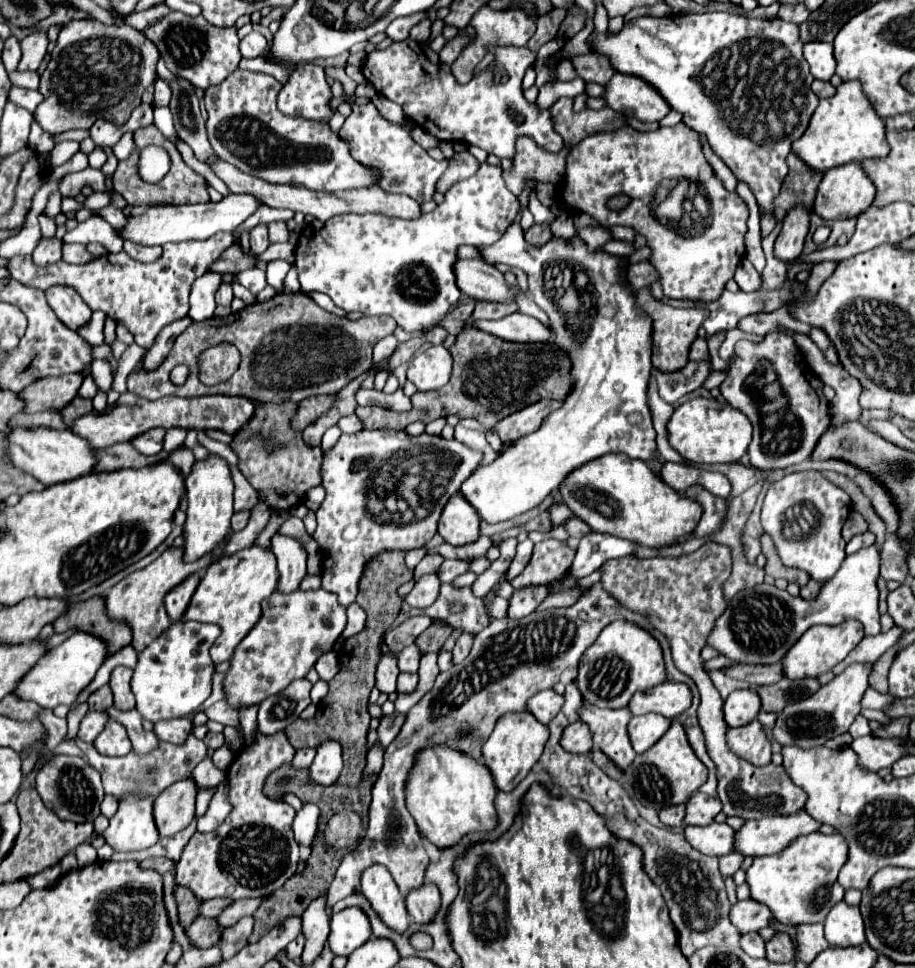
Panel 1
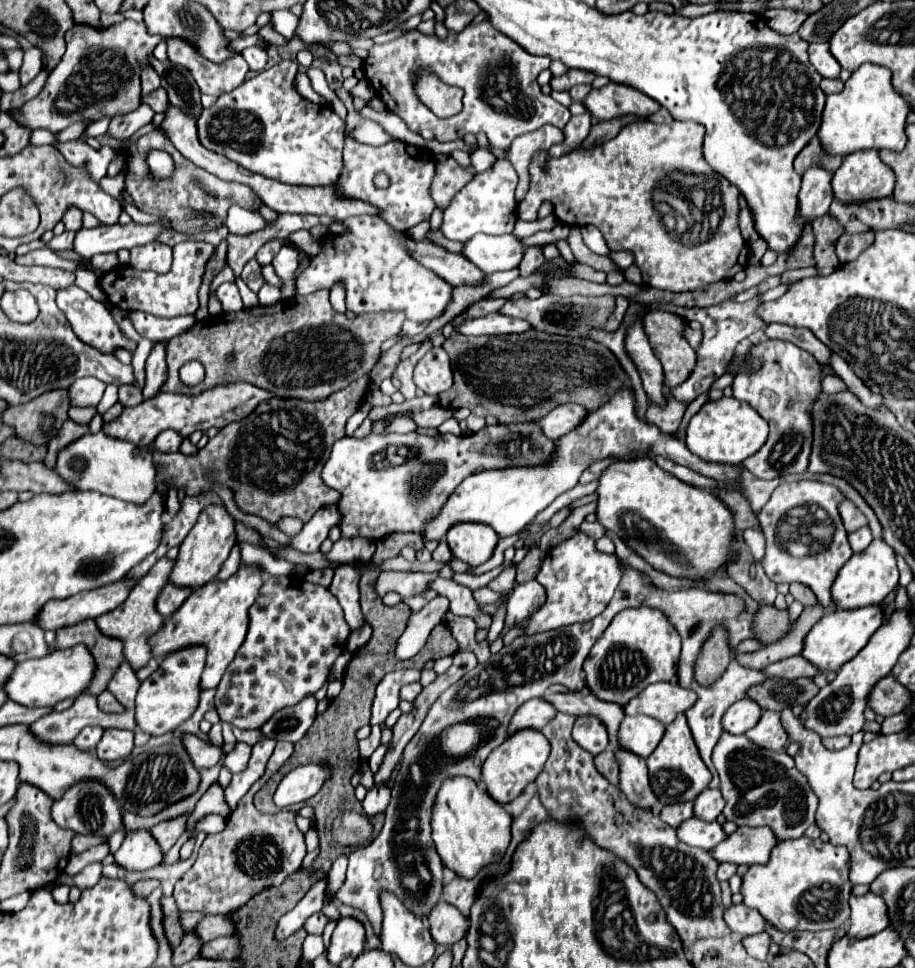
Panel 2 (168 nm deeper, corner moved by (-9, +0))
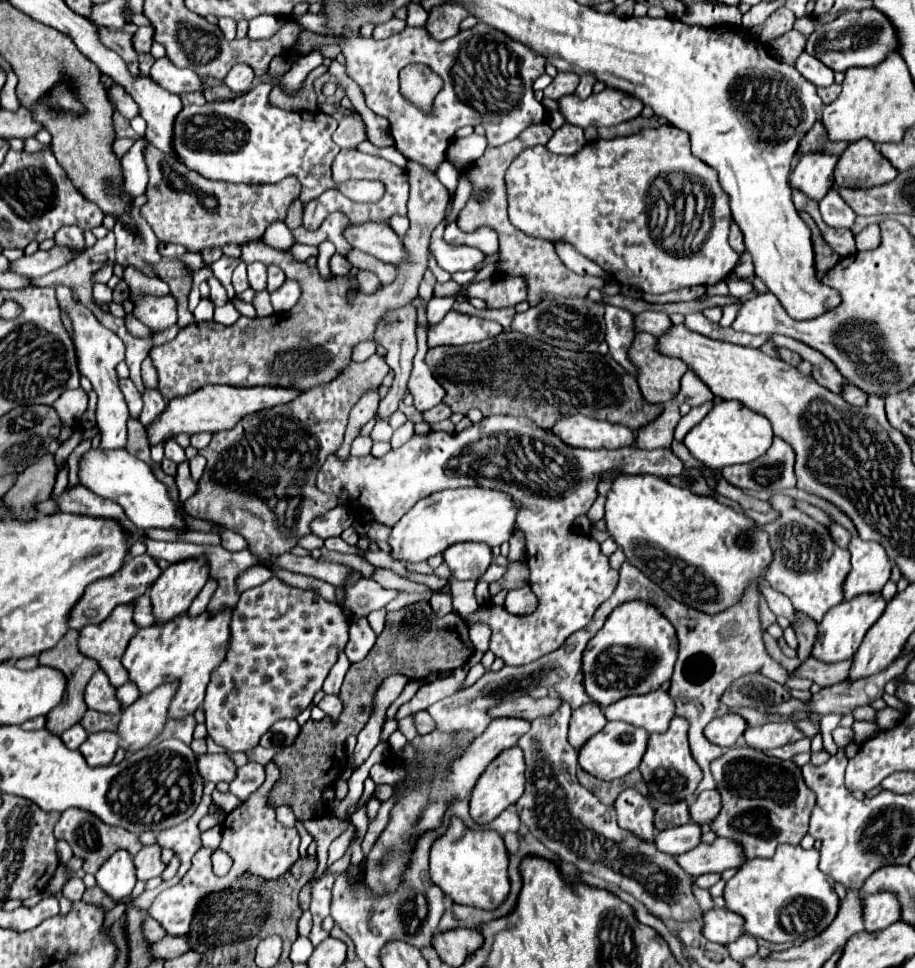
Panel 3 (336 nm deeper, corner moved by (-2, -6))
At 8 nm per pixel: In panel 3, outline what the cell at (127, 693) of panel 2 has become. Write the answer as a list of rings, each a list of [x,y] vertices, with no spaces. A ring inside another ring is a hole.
[[[100,669],[86,685],[84,697],[86,697],[88,709],[100,711],[100,713],[120,713],[122,711],[122,703],[116,697],[116,687],[108,683],[108,675],[104,675],[104,671]]]

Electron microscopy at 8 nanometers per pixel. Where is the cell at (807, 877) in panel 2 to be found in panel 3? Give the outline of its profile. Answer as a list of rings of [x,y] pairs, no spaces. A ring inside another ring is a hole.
[[[780,845],[776,849],[776,855],[770,859],[750,859],[746,861],[738,873],[726,883],[724,899],[728,903],[728,909],[744,917],[744,931],[754,937],[762,937],[774,943],[786,943],[786,941],[798,941],[798,937],[812,939],[824,931],[832,919],[836,917],[836,911],[840,909],[840,897],[834,891],[834,885],[830,889],[830,881],[826,875],[818,869],[820,853],[816,849],[802,849],[800,845]]]

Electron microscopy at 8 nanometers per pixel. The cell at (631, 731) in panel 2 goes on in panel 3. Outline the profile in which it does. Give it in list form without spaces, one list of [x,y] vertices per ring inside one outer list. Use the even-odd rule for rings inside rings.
[[[610,721],[598,735],[594,735],[592,739],[588,739],[588,743],[584,743],[584,747],[578,753],[578,763],[584,771],[604,781],[624,777],[626,773],[630,773],[640,765],[640,759],[644,757],[648,745],[648,737],[650,733],[644,731],[642,727],[632,727],[630,723],[624,721]]]

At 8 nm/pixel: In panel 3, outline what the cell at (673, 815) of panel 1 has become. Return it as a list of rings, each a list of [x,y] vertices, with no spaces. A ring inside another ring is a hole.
[[[678,801],[678,803],[672,803],[672,805],[660,805],[656,809],[654,827],[658,831],[678,827],[678,825],[684,825],[684,823],[690,823],[690,813],[688,813],[686,801]]]

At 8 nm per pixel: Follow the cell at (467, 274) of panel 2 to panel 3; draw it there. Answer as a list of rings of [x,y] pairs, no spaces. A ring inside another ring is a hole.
[[[382,223],[350,225],[344,235],[354,249],[370,253],[384,263],[402,265],[408,259],[400,237],[388,225],[382,225]]]

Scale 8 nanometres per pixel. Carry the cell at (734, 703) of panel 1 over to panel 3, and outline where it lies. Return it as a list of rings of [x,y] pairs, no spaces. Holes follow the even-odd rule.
[[[726,713],[726,715],[720,715],[716,719],[712,719],[706,729],[704,729],[704,735],[714,743],[714,745],[720,745],[720,747],[732,747],[738,743],[738,739],[742,737],[742,733],[746,731],[748,723],[736,715],[736,713]]]

